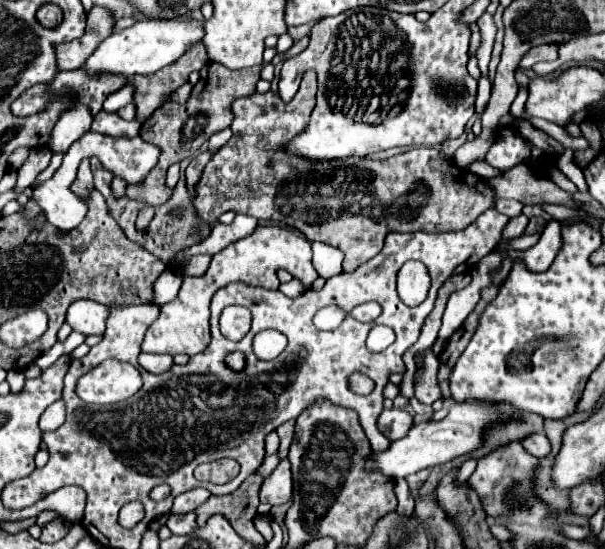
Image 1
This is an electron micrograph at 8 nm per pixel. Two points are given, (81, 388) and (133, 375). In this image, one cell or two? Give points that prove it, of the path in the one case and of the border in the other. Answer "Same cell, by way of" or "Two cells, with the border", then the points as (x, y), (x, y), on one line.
Same cell, by way of (107, 381)

